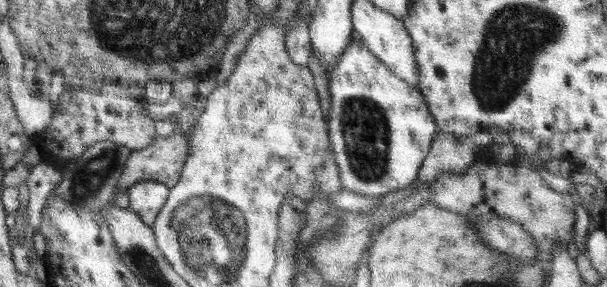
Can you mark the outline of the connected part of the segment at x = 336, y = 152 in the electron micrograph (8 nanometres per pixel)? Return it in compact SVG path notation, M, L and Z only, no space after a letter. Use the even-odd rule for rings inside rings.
M351 42L342 52L336 68L328 74L330 112L327 129L331 151L337 164L342 189L362 195L378 196L402 190L412 184L428 154L432 140L438 132L423 94L400 80L378 60L362 42Z

